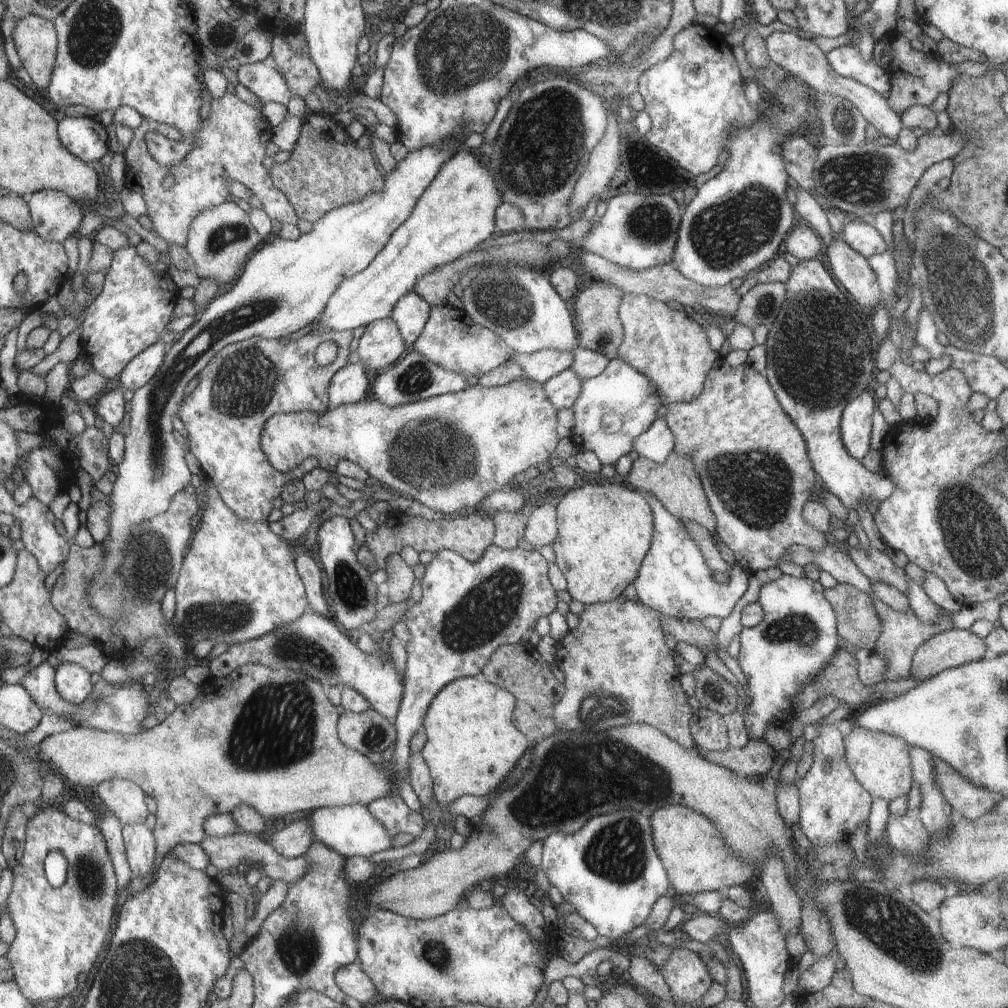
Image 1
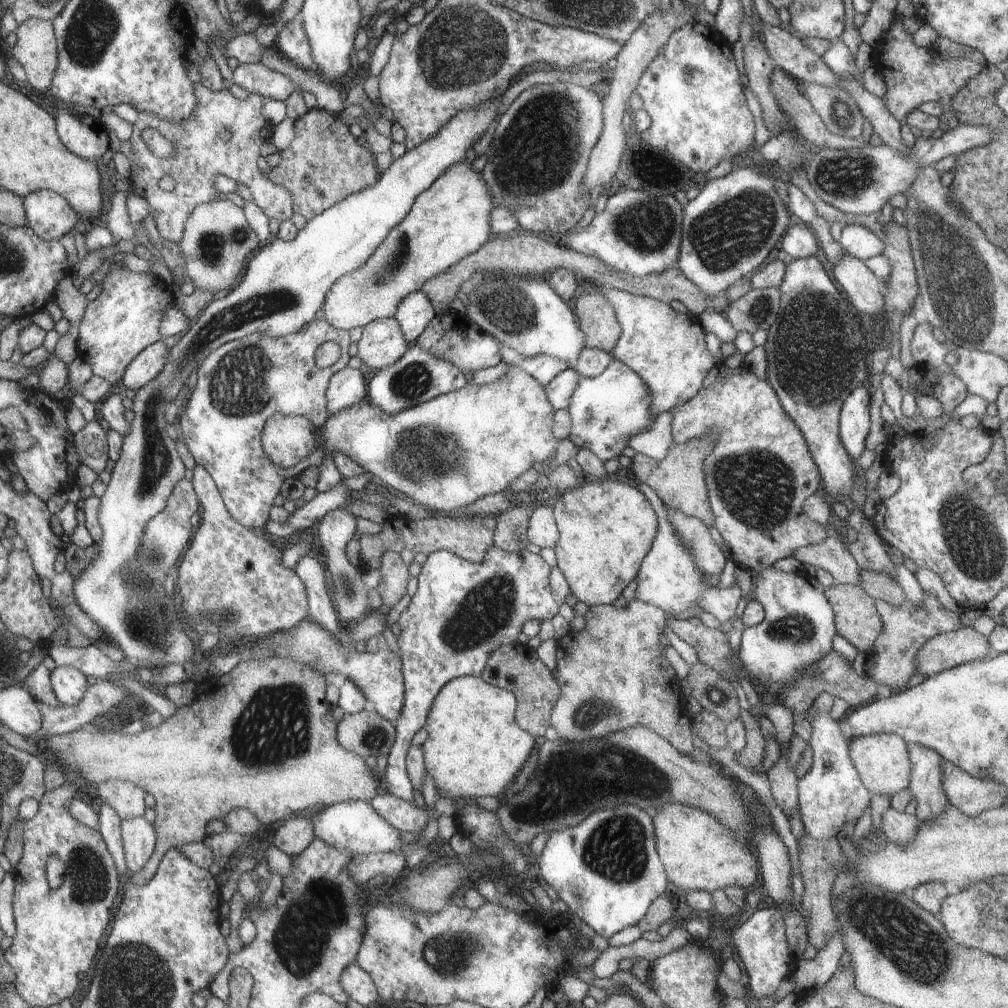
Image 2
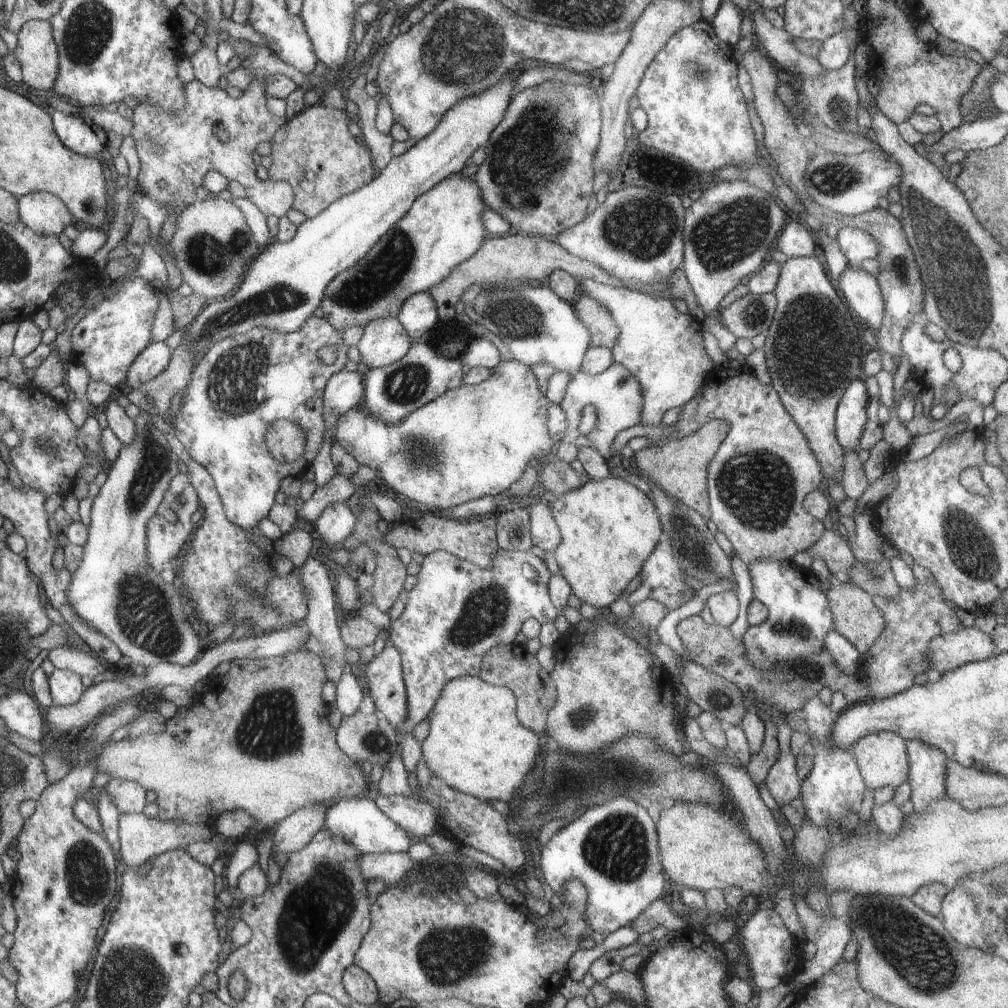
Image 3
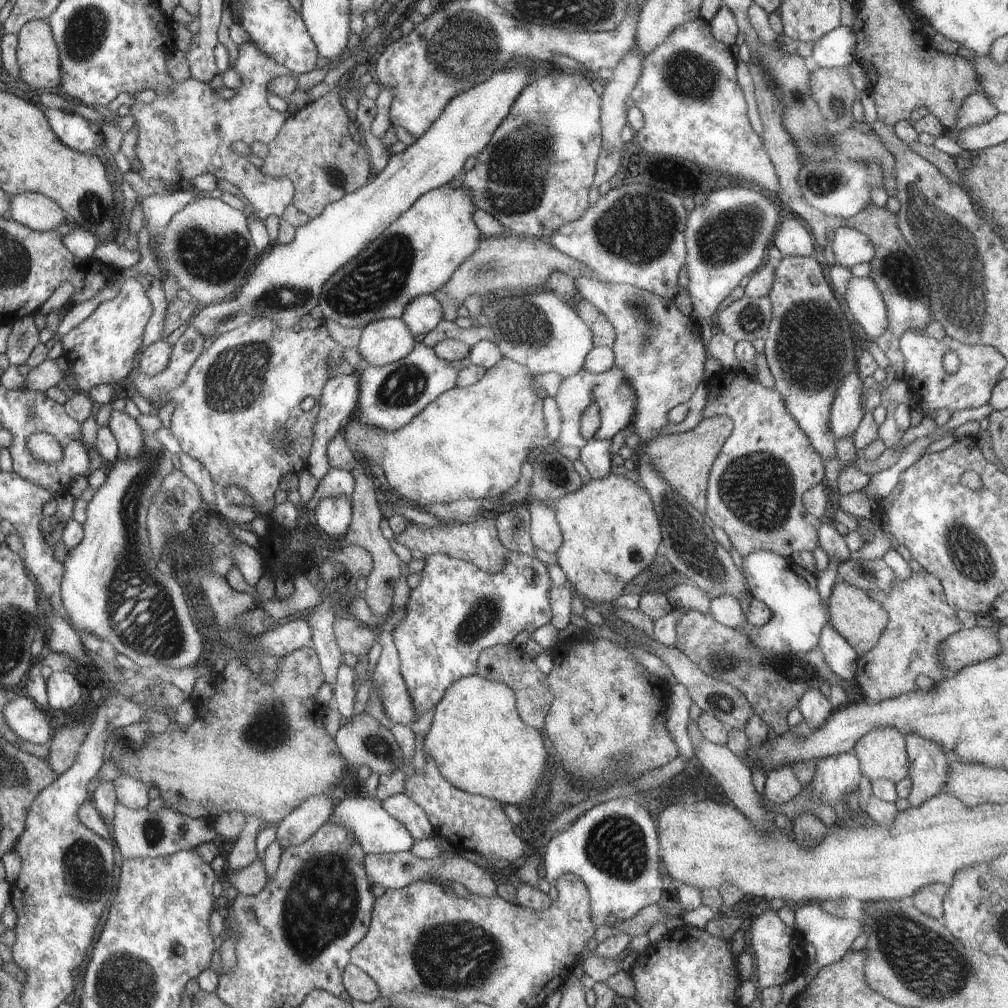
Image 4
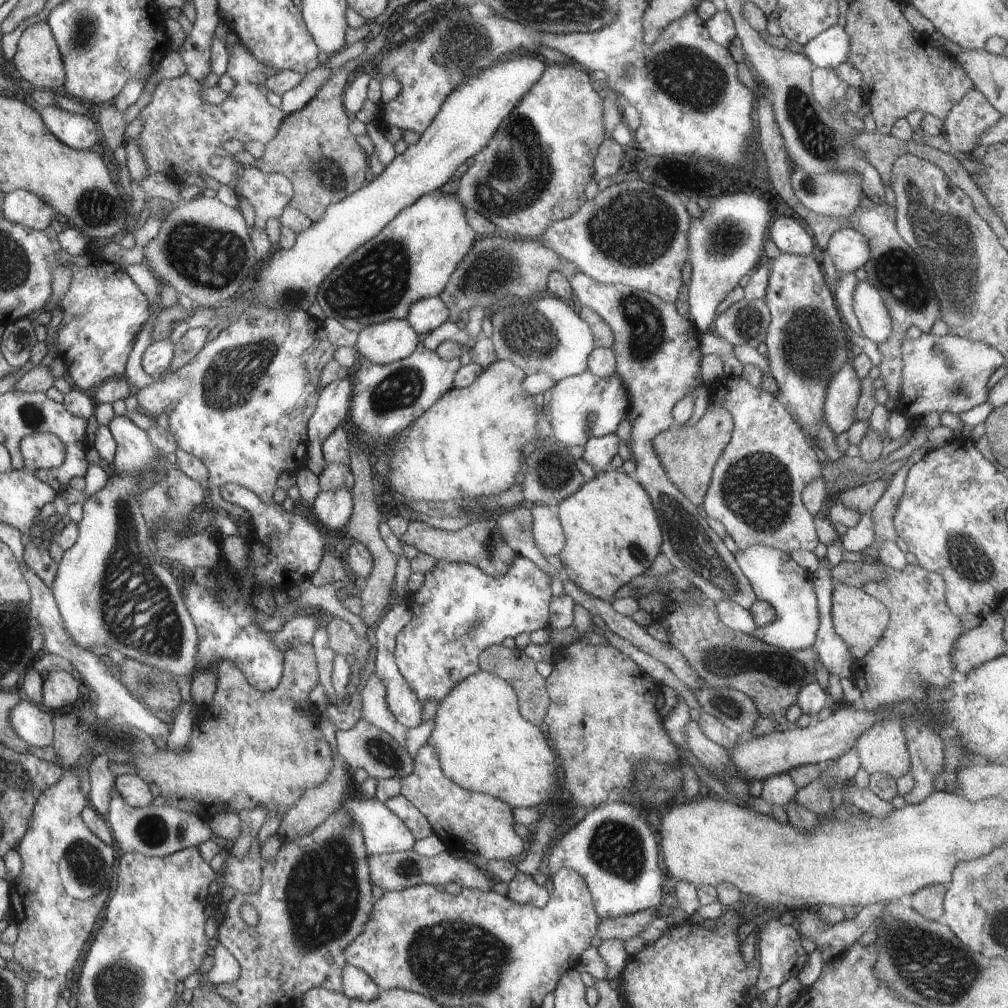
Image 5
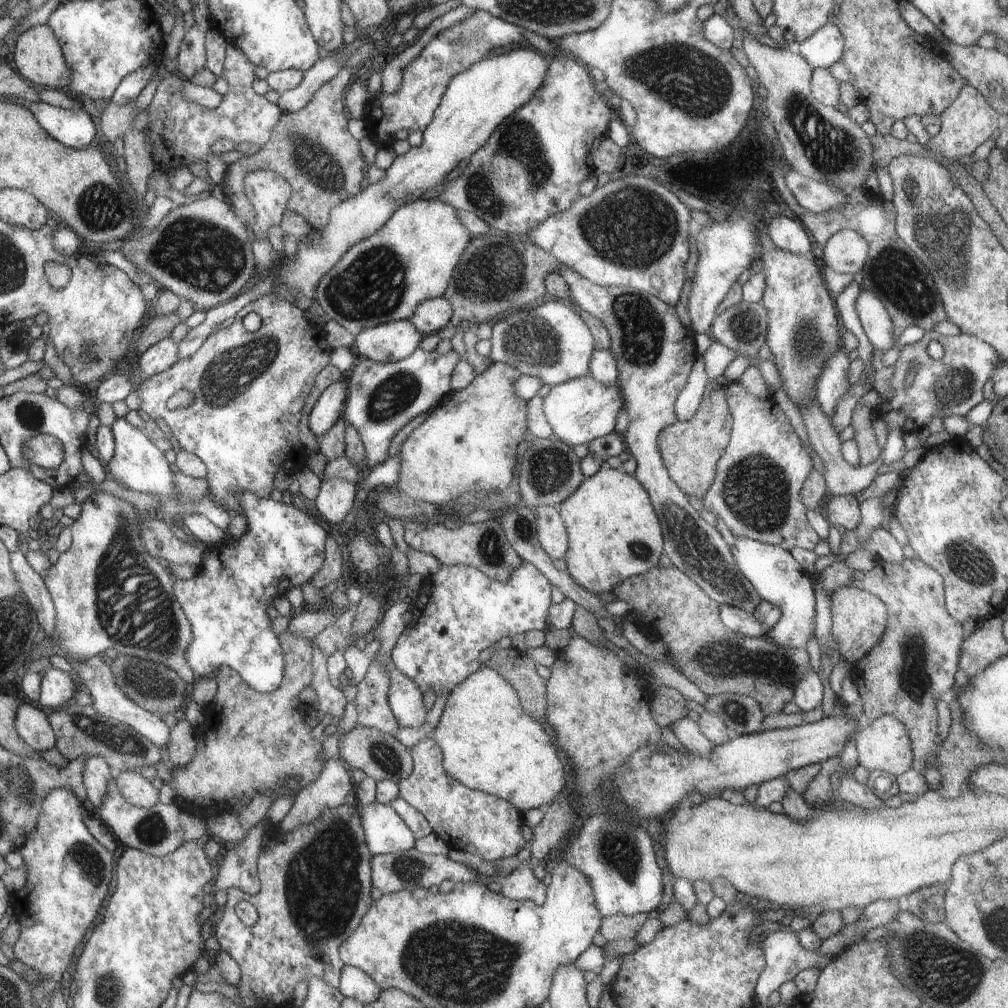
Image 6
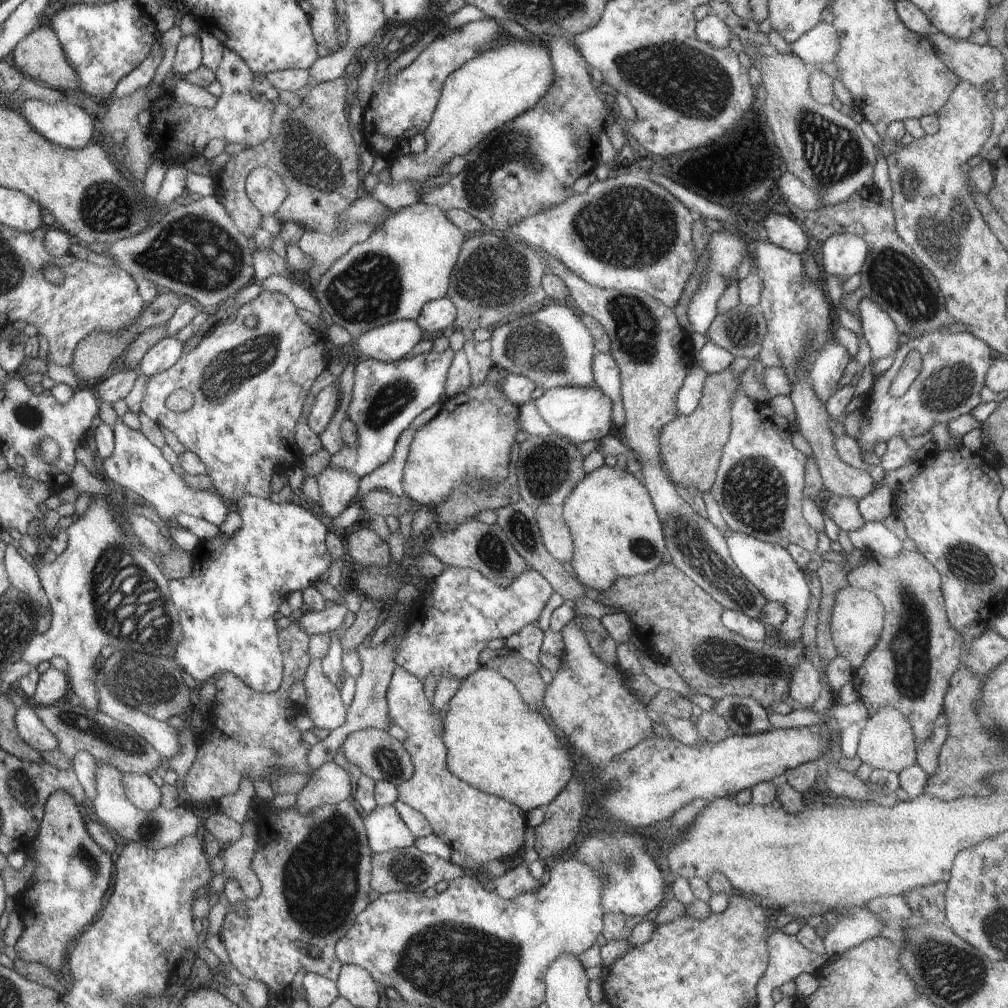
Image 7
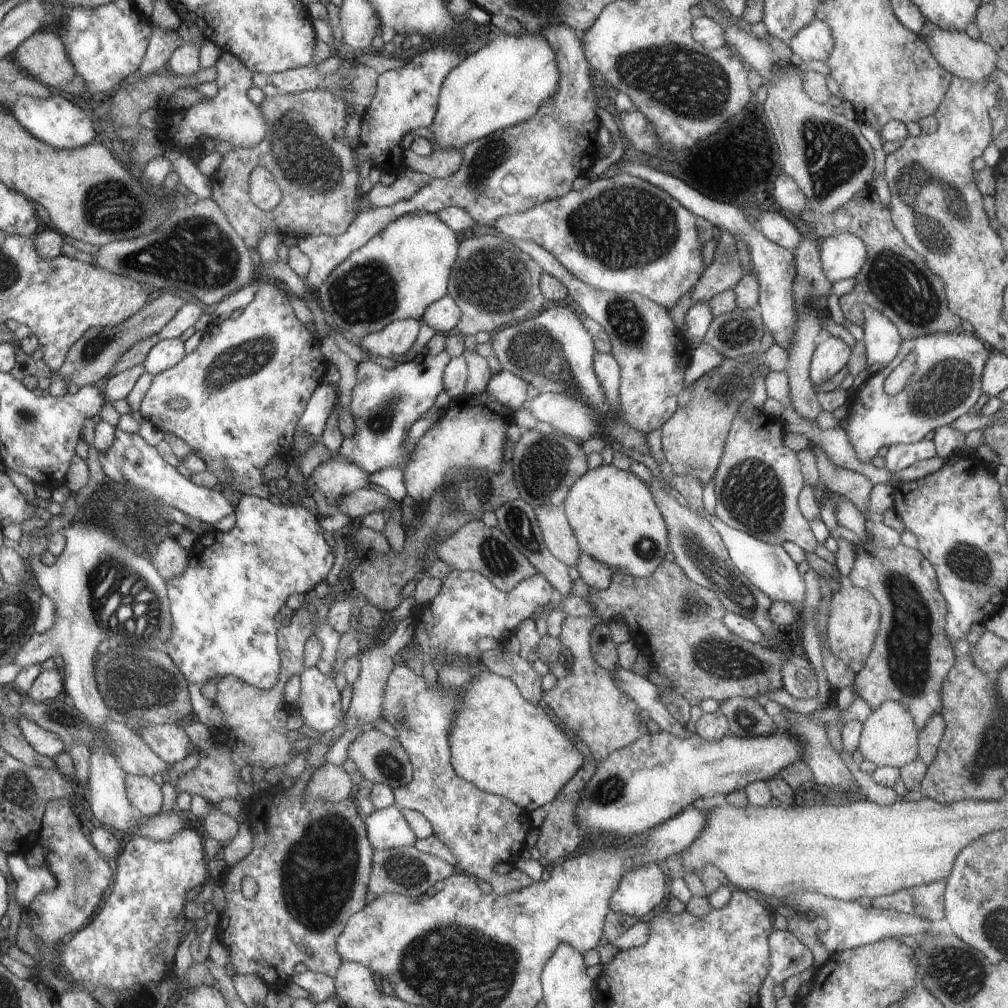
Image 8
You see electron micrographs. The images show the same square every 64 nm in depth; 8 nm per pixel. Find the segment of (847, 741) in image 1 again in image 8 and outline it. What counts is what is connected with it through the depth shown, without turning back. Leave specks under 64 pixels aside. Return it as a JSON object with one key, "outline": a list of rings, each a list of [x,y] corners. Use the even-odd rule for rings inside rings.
{"outline":[[[888,701],[872,711],[862,723],[862,732],[858,750],[872,764],[878,767],[901,769],[917,759],[918,731],[911,713],[896,701]]]}

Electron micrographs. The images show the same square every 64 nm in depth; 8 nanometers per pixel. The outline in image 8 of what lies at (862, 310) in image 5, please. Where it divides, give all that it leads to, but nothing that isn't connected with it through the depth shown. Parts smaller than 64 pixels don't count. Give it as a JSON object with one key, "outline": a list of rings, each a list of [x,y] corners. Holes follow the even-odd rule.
{"outline":[[[871,306],[864,307],[863,315],[865,321],[861,327],[864,331],[863,341],[868,364],[892,362],[903,341],[898,327]]]}

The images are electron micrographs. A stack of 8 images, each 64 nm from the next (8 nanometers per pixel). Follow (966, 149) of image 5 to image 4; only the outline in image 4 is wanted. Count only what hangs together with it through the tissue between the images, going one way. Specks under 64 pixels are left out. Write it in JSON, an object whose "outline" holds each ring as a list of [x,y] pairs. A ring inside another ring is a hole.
{"outline":[[[978,91],[968,95],[957,112],[955,127],[950,130],[950,137],[956,136],[961,130],[988,122],[999,113],[999,110],[990,102],[990,99]]]}

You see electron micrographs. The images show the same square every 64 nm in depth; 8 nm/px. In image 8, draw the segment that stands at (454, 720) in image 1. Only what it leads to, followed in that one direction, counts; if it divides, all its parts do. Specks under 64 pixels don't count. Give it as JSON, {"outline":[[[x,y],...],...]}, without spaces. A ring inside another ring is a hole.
{"outline":[[[478,670],[461,691],[459,700],[450,734],[451,765],[460,777],[477,785],[484,792],[507,797],[531,813],[539,806],[551,803],[582,766],[582,753],[577,744],[566,736],[566,730],[558,726],[544,708],[524,700],[516,684],[509,678]]]}

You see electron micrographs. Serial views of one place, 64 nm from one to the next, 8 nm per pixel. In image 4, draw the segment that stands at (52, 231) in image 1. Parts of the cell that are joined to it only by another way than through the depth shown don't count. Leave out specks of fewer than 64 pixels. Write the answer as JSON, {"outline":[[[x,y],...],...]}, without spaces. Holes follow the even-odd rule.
{"outline":[[[25,192],[12,198],[12,218],[32,230],[58,230],[58,226],[66,220],[64,208],[45,194]]]}

